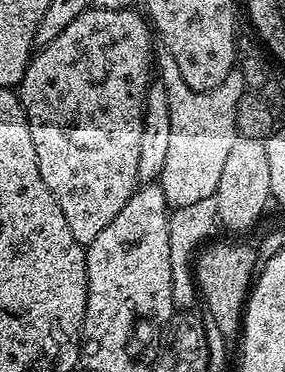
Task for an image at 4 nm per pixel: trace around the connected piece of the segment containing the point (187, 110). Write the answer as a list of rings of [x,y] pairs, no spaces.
[[[159,49],[156,54],[156,70],[158,80],[164,84],[167,93],[168,112],[171,113],[171,139],[168,140],[167,155],[164,158],[164,168],[161,169],[161,176],[158,185],[164,192],[166,203],[173,209],[189,206],[199,200],[213,197],[216,188],[219,186],[221,169],[231,153],[234,144],[240,135],[236,124],[236,106],[246,93],[246,85],[241,71],[232,70],[224,78],[222,84],[208,91],[194,91],[186,84],[181,76],[178,63],[166,49]]]

